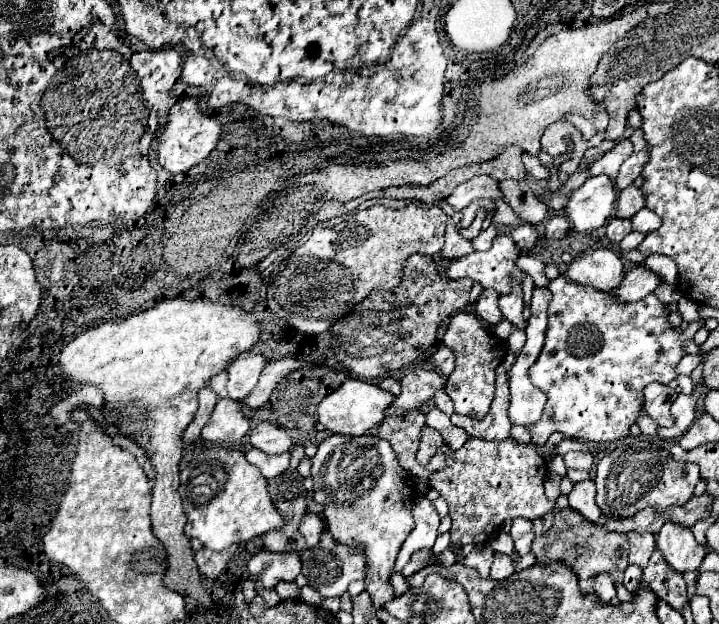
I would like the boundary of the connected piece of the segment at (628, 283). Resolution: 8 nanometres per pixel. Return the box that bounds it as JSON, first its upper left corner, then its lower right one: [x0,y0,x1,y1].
[612,265,662,303]

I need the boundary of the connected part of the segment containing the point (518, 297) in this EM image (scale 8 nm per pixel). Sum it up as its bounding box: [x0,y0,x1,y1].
[500,281,528,329]

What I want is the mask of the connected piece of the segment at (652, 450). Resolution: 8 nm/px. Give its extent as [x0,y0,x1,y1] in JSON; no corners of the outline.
[596,435,700,519]

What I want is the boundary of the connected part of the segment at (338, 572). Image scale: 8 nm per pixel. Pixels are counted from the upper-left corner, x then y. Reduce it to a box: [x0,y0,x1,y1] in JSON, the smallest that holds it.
[302,529,364,597]

